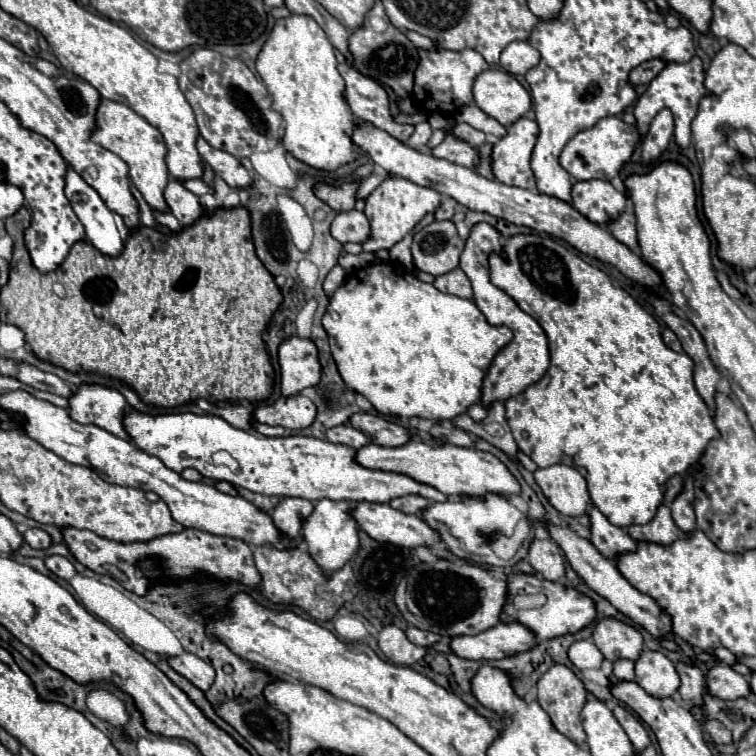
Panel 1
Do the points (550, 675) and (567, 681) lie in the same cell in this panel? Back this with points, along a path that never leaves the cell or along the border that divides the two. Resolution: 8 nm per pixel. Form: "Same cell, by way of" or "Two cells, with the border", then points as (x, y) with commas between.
Same cell, by way of (558, 677)

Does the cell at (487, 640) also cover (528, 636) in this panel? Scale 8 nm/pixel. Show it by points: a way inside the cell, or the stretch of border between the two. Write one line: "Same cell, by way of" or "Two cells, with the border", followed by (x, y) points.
Same cell, by way of (499, 642)

